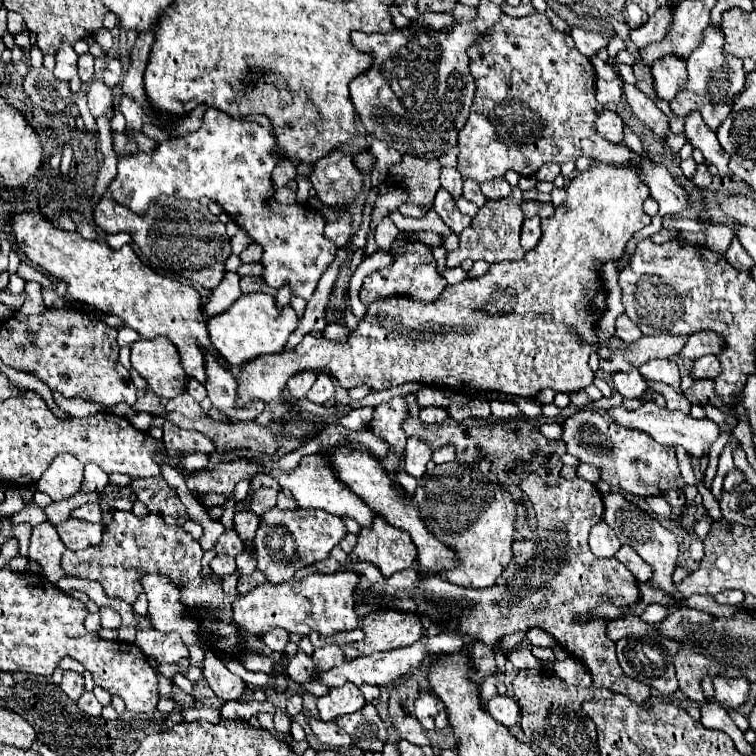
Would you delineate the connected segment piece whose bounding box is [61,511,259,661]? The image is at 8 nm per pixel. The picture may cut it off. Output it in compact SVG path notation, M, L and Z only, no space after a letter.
M117 511L113 515L113 523L105 527L103 541L99 547L89 547L83 551L65 551L61 559L61 567L79 579L97 581L107 597L121 599L127 603L135 603L135 599L143 593L141 577L147 573L165 575L175 581L175 587L181 593L181 603L187 609L195 609L195 617L201 623L199 635L205 645L215 651L215 655L223 659L245 657L245 653L259 653L253 645L247 643L243 631L231 617L231 605L237 597L225 597L221 577L211 573L203 581L201 573L201 557L203 549L199 541L195 541L183 527L171 527L163 521L161 513L149 513L147 517L135 517L131 511Z

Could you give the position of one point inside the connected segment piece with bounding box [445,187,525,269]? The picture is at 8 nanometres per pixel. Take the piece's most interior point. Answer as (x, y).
(493, 236)

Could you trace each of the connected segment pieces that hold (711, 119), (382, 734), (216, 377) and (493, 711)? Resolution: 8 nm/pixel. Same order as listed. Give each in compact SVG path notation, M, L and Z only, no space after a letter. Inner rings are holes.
M719 27L705 29L701 45L687 59L687 71L689 71L687 87L669 103L673 115L677 117L687 117L689 113L699 111L703 121L713 131L717 131L719 125L725 121L725 117L731 113L733 97L739 95L745 85L745 71L743 71L741 59L735 59L733 55L725 55L723 43L725 41L723 41L723 33Z
M367 703L359 713L341 717L337 721L337 725L353 737L353 743L361 751L381 753L381 749L387 741L387 725L371 703Z
M199 345L205 353L205 373L207 373L207 379L205 379L205 389L207 389L207 395L213 403L213 407L221 409L227 417L231 417L233 421L241 421L241 419L255 419L263 409L265 409L265 403L261 401L255 401L255 403L249 403L247 409L237 409L237 391L235 391L235 379L231 375L231 371L227 367L223 367L211 353L205 351L203 345Z
M497 695L487 703L487 713L501 725L513 727L519 719L519 705L515 699L509 699L505 695Z

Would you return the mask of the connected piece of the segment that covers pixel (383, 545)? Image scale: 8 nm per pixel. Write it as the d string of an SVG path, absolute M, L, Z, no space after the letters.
M375 517L371 529L361 529L351 559L375 563L383 577L391 577L415 563L417 549L409 533L389 525L383 517Z

